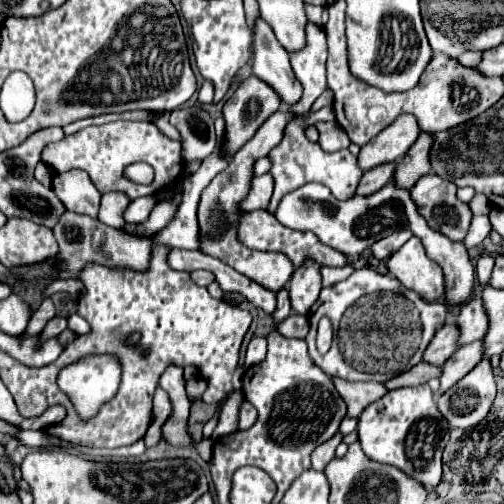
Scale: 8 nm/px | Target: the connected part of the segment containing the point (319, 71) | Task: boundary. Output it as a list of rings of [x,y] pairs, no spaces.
[[[314,24],[306,26],[306,48],[296,52],[290,62],[292,70],[302,84],[302,98],[296,104],[290,104],[286,110],[292,116],[306,114],[314,100],[328,88],[326,84],[326,60],[328,60],[328,44],[326,32]]]

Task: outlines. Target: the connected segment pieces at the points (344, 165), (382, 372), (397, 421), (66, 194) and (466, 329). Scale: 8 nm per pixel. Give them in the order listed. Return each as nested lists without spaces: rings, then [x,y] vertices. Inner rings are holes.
[[[326,106],[322,110],[320,116],[302,116],[302,118],[292,118],[286,128],[284,128],[284,136],[282,140],[278,142],[278,146],[274,146],[268,154],[270,162],[272,162],[272,168],[270,168],[270,174],[274,178],[274,194],[270,198],[270,204],[268,204],[268,212],[274,214],[274,210],[278,208],[282,196],[286,196],[288,192],[304,186],[304,184],[310,184],[310,182],[318,182],[318,184],[324,184],[332,190],[332,194],[338,198],[338,200],[346,200],[350,196],[356,194],[356,188],[358,188],[358,182],[362,178],[362,168],[358,166],[358,160],[350,154],[350,150],[338,150],[338,152],[324,152],[320,148],[320,144],[312,144],[306,136],[304,136],[304,130],[312,124],[316,124],[316,120],[312,118],[322,118],[322,120],[332,120],[332,108]]]
[[[362,268],[362,270],[354,270],[346,280],[330,288],[322,288],[320,298],[310,310],[310,332],[306,336],[306,342],[308,342],[308,352],[314,364],[322,368],[330,378],[342,378],[348,382],[382,382],[384,384],[396,378],[398,374],[410,370],[418,362],[422,362],[424,350],[428,348],[436,330],[442,328],[444,324],[446,324],[446,306],[442,302],[426,302],[416,292],[398,284],[396,278],[382,276],[374,270]],[[322,316],[330,318],[334,326],[334,342],[328,354],[324,356],[318,354],[316,344],[314,344],[316,326]]]
[[[428,384],[414,388],[398,388],[384,398],[372,402],[358,416],[358,436],[364,454],[380,464],[390,464],[418,480],[432,492],[442,478],[442,452],[450,440],[448,422],[436,408],[436,400]]]
[[[82,170],[60,172],[52,180],[52,190],[62,200],[62,204],[78,214],[96,216],[100,206],[100,192],[90,184],[90,178]]]
[[[474,296],[468,304],[464,304],[458,316],[458,326],[460,326],[460,346],[480,340],[486,334],[488,316],[486,316],[480,296]]]

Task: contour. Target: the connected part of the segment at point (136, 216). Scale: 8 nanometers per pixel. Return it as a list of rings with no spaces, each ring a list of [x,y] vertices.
[[[142,196],[128,204],[128,208],[124,212],[124,220],[128,224],[142,224],[148,220],[148,216],[156,204],[158,204],[158,200],[154,196]]]

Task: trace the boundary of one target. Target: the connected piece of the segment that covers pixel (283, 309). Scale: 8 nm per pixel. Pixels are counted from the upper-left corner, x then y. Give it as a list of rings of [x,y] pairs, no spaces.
[[[286,290],[278,292],[276,298],[278,298],[278,308],[274,310],[272,318],[274,318],[276,326],[278,326],[280,322],[284,322],[284,320],[290,316],[290,298],[288,298],[288,292],[286,292]]]

